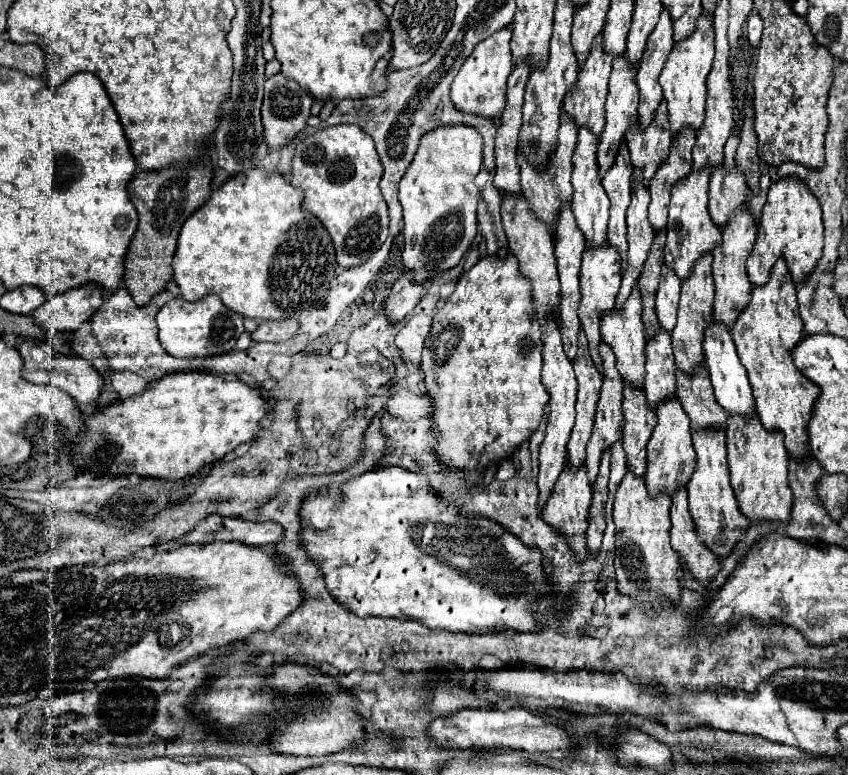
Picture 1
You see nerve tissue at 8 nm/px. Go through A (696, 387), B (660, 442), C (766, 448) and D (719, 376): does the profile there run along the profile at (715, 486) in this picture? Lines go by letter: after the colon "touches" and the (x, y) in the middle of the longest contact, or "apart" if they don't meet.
A: touches (709, 426)
B: touches (695, 457)
C: touches (730, 479)
D: apart

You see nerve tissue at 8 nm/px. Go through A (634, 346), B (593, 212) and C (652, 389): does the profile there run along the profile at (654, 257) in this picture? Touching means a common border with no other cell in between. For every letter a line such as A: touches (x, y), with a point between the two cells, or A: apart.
A: touches (641, 309)
B: apart
C: touches (653, 331)

